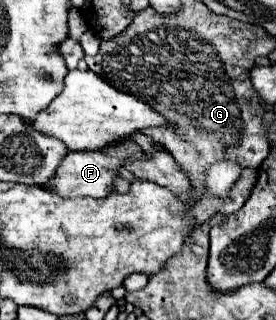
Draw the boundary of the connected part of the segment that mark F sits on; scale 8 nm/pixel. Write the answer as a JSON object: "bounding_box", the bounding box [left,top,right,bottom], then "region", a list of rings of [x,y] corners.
{"bounding_box":[47,142,143,198],"region":[[[121,142],[111,148],[105,148],[101,152],[71,152],[65,156],[65,162],[59,166],[51,186],[47,190],[61,194],[63,198],[73,198],[73,196],[93,196],[93,198],[105,198],[107,194],[113,192],[115,186],[115,176],[119,174],[117,170],[125,164],[125,160],[133,158],[143,158],[141,148],[135,142]]]}

